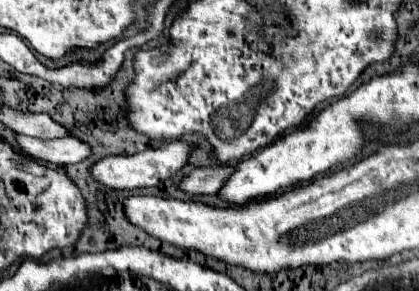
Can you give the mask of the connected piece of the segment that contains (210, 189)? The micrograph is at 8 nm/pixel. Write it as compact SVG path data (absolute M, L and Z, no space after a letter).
M234 166L194 168L190 176L186 176L178 186L188 194L216 194L218 186L230 178L230 170L234 170Z

